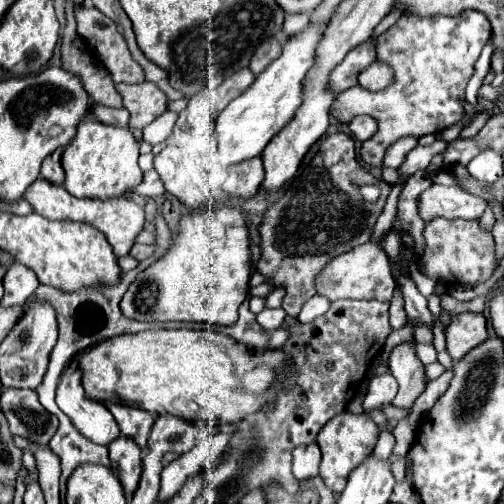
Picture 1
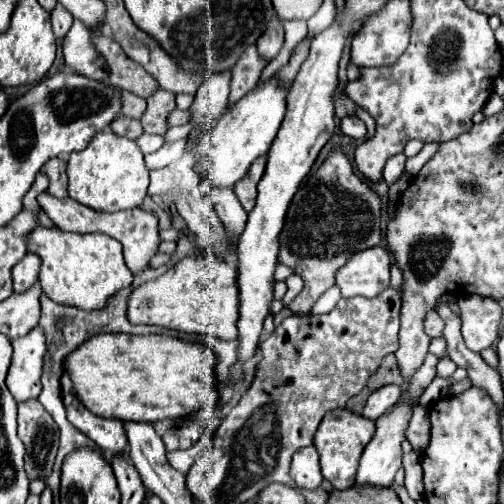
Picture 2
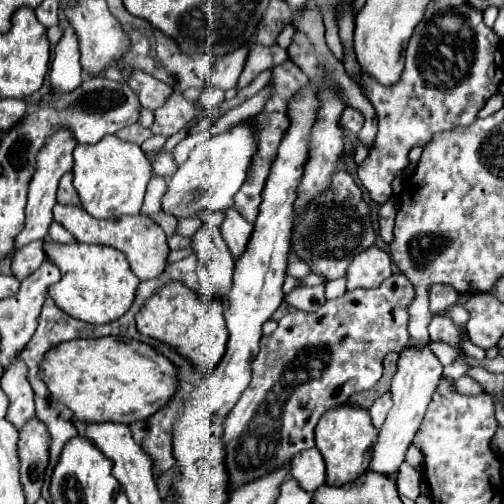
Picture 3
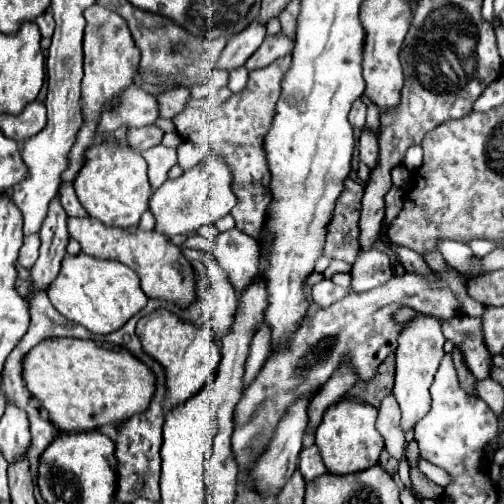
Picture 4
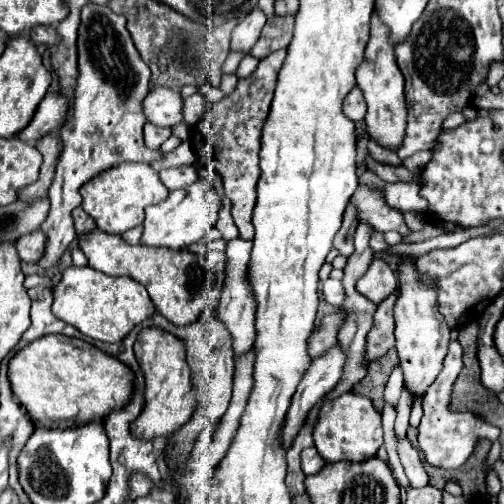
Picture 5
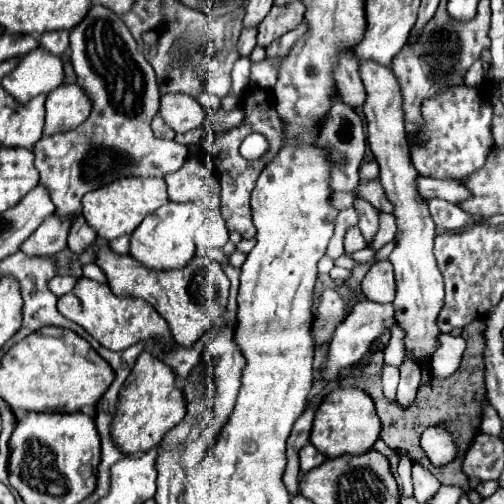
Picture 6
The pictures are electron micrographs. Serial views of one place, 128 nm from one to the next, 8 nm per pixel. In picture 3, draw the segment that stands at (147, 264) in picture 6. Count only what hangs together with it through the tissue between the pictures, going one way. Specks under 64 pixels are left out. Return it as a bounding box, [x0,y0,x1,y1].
[162,122,256,218]

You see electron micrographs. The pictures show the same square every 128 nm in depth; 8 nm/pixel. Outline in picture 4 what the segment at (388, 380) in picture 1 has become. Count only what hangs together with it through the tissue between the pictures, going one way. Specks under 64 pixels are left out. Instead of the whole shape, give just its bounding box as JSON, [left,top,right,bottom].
[378,394,406,462]

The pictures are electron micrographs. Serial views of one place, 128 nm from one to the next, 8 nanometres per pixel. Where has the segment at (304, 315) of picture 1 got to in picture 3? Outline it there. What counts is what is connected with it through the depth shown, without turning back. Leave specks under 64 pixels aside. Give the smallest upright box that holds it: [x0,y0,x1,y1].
[326,278,346,300]

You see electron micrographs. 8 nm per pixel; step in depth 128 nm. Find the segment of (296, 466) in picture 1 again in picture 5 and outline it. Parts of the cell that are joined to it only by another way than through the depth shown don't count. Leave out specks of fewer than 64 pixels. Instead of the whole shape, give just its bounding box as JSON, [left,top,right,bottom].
[300,448,324,476]

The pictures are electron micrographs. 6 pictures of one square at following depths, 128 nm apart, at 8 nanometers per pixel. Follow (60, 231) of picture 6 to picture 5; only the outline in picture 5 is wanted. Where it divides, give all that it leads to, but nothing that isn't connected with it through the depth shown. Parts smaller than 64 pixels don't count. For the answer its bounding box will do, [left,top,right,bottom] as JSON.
[16,230,46,262]

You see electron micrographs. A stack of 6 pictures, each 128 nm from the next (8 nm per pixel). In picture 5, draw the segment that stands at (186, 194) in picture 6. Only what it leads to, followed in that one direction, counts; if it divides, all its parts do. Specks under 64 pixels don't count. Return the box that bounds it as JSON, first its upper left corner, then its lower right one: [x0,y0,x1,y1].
[160,166,198,190]

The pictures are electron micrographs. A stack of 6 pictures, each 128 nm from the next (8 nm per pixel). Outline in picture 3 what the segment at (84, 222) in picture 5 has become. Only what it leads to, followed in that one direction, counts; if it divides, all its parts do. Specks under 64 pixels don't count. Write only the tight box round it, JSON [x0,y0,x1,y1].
[58,172,80,206]

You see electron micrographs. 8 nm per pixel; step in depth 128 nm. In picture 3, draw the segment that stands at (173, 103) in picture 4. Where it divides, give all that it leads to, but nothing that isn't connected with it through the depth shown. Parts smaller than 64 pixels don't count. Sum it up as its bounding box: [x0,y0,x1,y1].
[128,70,174,112]

